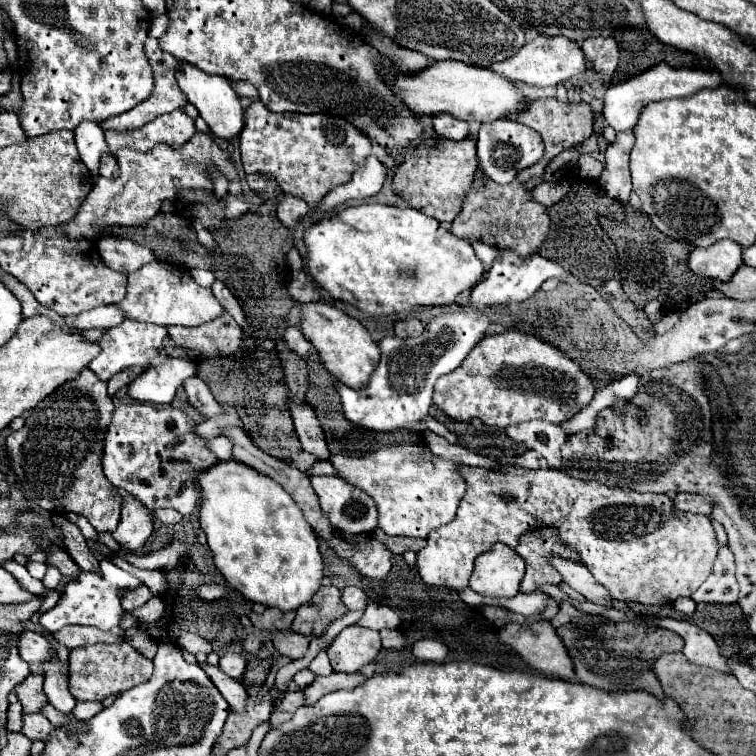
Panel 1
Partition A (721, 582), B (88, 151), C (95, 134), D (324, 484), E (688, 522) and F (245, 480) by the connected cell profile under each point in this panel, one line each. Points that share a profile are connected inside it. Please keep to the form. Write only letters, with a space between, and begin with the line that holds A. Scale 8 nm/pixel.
A
B C
D
E
F

